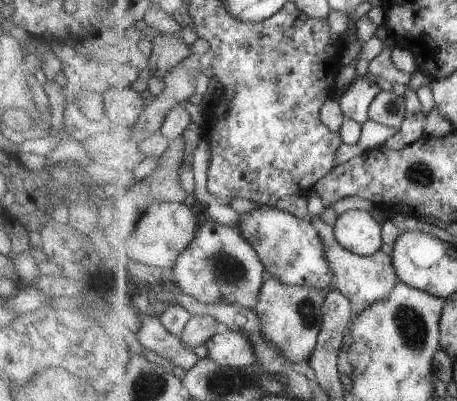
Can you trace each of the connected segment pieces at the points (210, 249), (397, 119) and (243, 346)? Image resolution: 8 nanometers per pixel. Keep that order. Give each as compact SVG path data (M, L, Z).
M202 220L194 242L181 254L173 274L182 294L212 305L223 300L229 305L254 309L265 285L267 268L257 248L238 227L223 222Z
M382 91L372 103L370 118L378 123L400 128L406 120L406 99L395 93Z
M230 328L222 329L218 335L207 342L206 347L207 358L219 362L221 366L235 369L248 368L257 362L251 338Z

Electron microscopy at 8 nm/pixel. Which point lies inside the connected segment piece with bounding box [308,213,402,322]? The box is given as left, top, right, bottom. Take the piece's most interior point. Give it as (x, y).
(366, 280)

